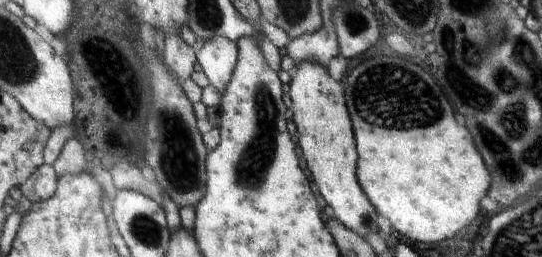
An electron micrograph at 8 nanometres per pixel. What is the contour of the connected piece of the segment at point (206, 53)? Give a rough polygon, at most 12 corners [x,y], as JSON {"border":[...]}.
{"border":[[219,35],[196,48],[196,61],[223,93],[238,65],[238,44]]}

